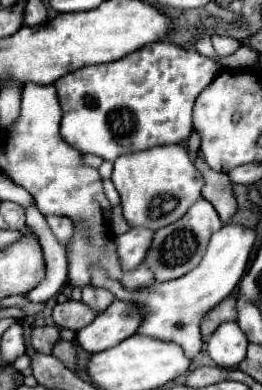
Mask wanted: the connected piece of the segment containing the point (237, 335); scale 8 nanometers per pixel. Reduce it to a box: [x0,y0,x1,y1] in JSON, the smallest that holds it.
[206,323,246,367]

